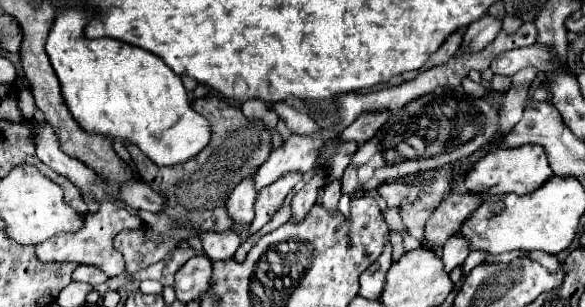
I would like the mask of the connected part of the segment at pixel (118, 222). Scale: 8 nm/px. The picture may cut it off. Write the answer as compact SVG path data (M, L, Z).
M103 202L97 212L89 214L83 228L77 232L59 232L47 242L35 246L35 256L39 262L75 262L75 264L89 264L105 272L109 278L119 276L125 272L123 256L113 248L113 230L129 230L143 226L139 216L129 214L129 210L119 208L115 202Z

